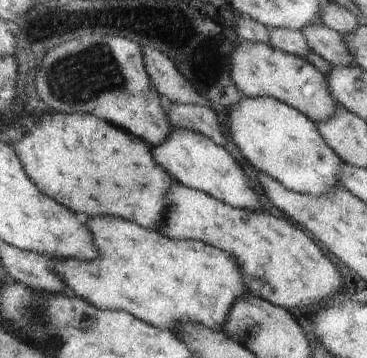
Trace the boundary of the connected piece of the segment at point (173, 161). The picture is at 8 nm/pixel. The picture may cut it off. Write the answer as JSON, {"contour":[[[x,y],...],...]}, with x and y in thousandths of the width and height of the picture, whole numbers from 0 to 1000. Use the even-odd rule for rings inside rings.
{"contour":[[[466,358],[460,380],[444,383],[439,402],[406,405],[417,453],[425,453],[477,511],[559,542],[668,587],[717,589],[684,520],[673,520],[678,497],[662,486],[651,458],[613,422],[548,372],[496,358]]]}

